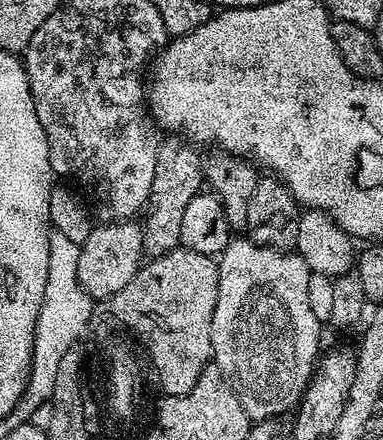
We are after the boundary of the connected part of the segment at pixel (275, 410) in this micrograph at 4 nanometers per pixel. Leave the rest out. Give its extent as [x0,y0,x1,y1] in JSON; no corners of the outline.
[212,239,324,422]

